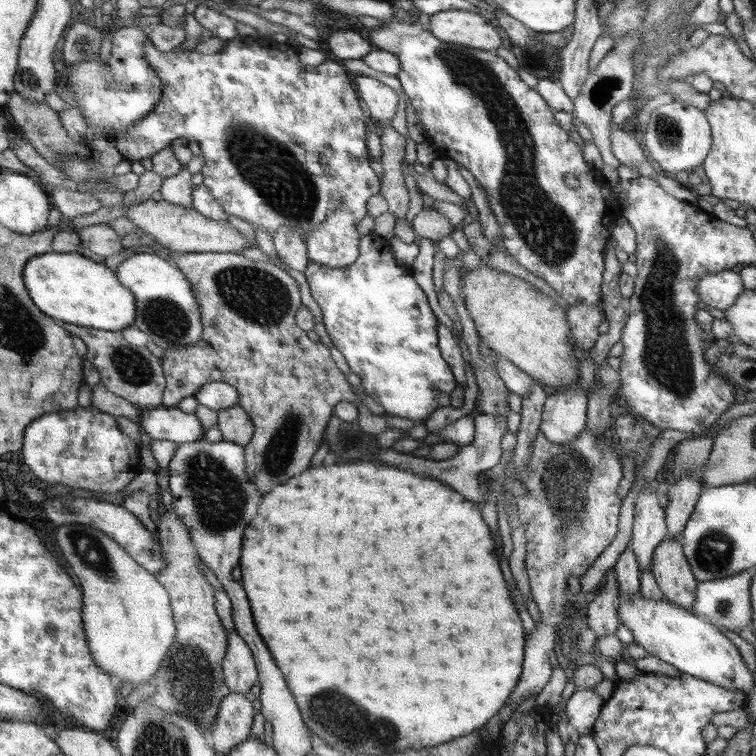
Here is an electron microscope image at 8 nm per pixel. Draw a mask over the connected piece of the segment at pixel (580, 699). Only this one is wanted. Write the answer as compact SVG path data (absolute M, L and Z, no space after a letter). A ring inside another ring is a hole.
M594 689L577 690L565 705L566 727L576 729L579 736L592 732L606 702Z

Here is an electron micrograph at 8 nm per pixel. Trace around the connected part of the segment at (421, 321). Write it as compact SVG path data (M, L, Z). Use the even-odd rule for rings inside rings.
M372 232L369 235L363 236L360 239L358 251L358 258L354 264L347 266L346 268L328 268L324 264L316 264L316 262L309 262L304 270L306 280L309 284L311 295L320 306L323 313L323 323L326 327L334 347L344 355L346 362L349 364L351 371L357 374L361 378L361 388L368 396L371 396L382 408L384 408L387 415L400 416L400 418L408 418L408 420L414 420L416 423L424 423L438 408L451 408L450 405L450 392L456 388L456 382L454 382L454 375L452 369L442 357L441 351L438 347L438 335L436 330L436 316L432 312L432 308L428 306L428 298L426 293L420 285L416 282L416 279L412 274L408 274L408 267L402 266L390 250L390 244L386 242L386 238L378 236Z

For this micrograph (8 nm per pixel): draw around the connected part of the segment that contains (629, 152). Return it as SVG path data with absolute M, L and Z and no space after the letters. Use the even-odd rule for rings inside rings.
M611 122L610 131L611 150L620 164L631 168L635 176L650 177L656 180L658 173L644 156L644 150L634 136L616 127L613 122Z

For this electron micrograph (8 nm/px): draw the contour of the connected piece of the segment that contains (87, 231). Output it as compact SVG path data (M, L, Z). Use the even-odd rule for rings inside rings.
M95 224L94 226L85 226L77 230L80 235L80 244L88 248L98 256L105 259L108 256L114 256L122 252L122 236L119 236L108 224Z

